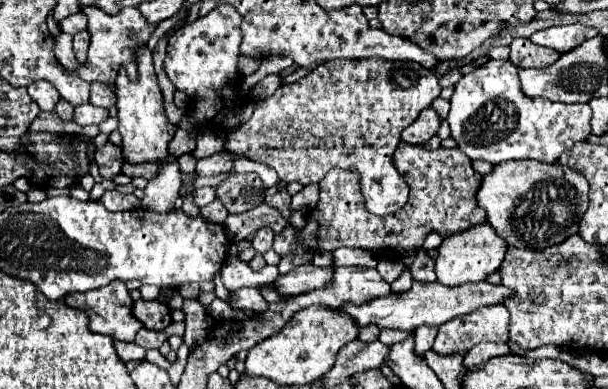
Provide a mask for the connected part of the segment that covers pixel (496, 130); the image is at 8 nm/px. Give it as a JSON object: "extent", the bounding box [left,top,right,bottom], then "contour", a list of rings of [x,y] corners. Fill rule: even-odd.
{"extent":[448,59,592,165],"contour":[[[488,59],[454,85],[448,123],[458,149],[470,159],[484,159],[492,165],[510,159],[536,159],[556,163],[576,141],[590,135],[592,109],[586,103],[554,103],[540,97],[526,97],[520,89],[516,67],[510,61]]]}

